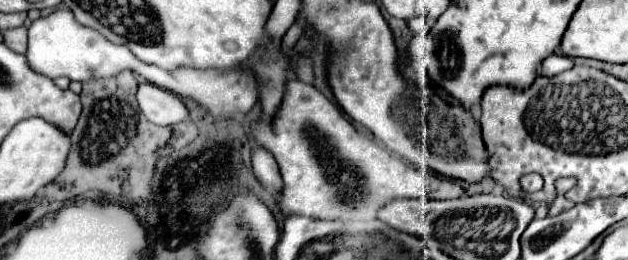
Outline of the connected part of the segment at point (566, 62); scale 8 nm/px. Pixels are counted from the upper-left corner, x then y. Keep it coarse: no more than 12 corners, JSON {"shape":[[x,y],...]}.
{"shape":[[560,53],[542,61],[540,73],[554,77],[572,69],[574,61]]}

